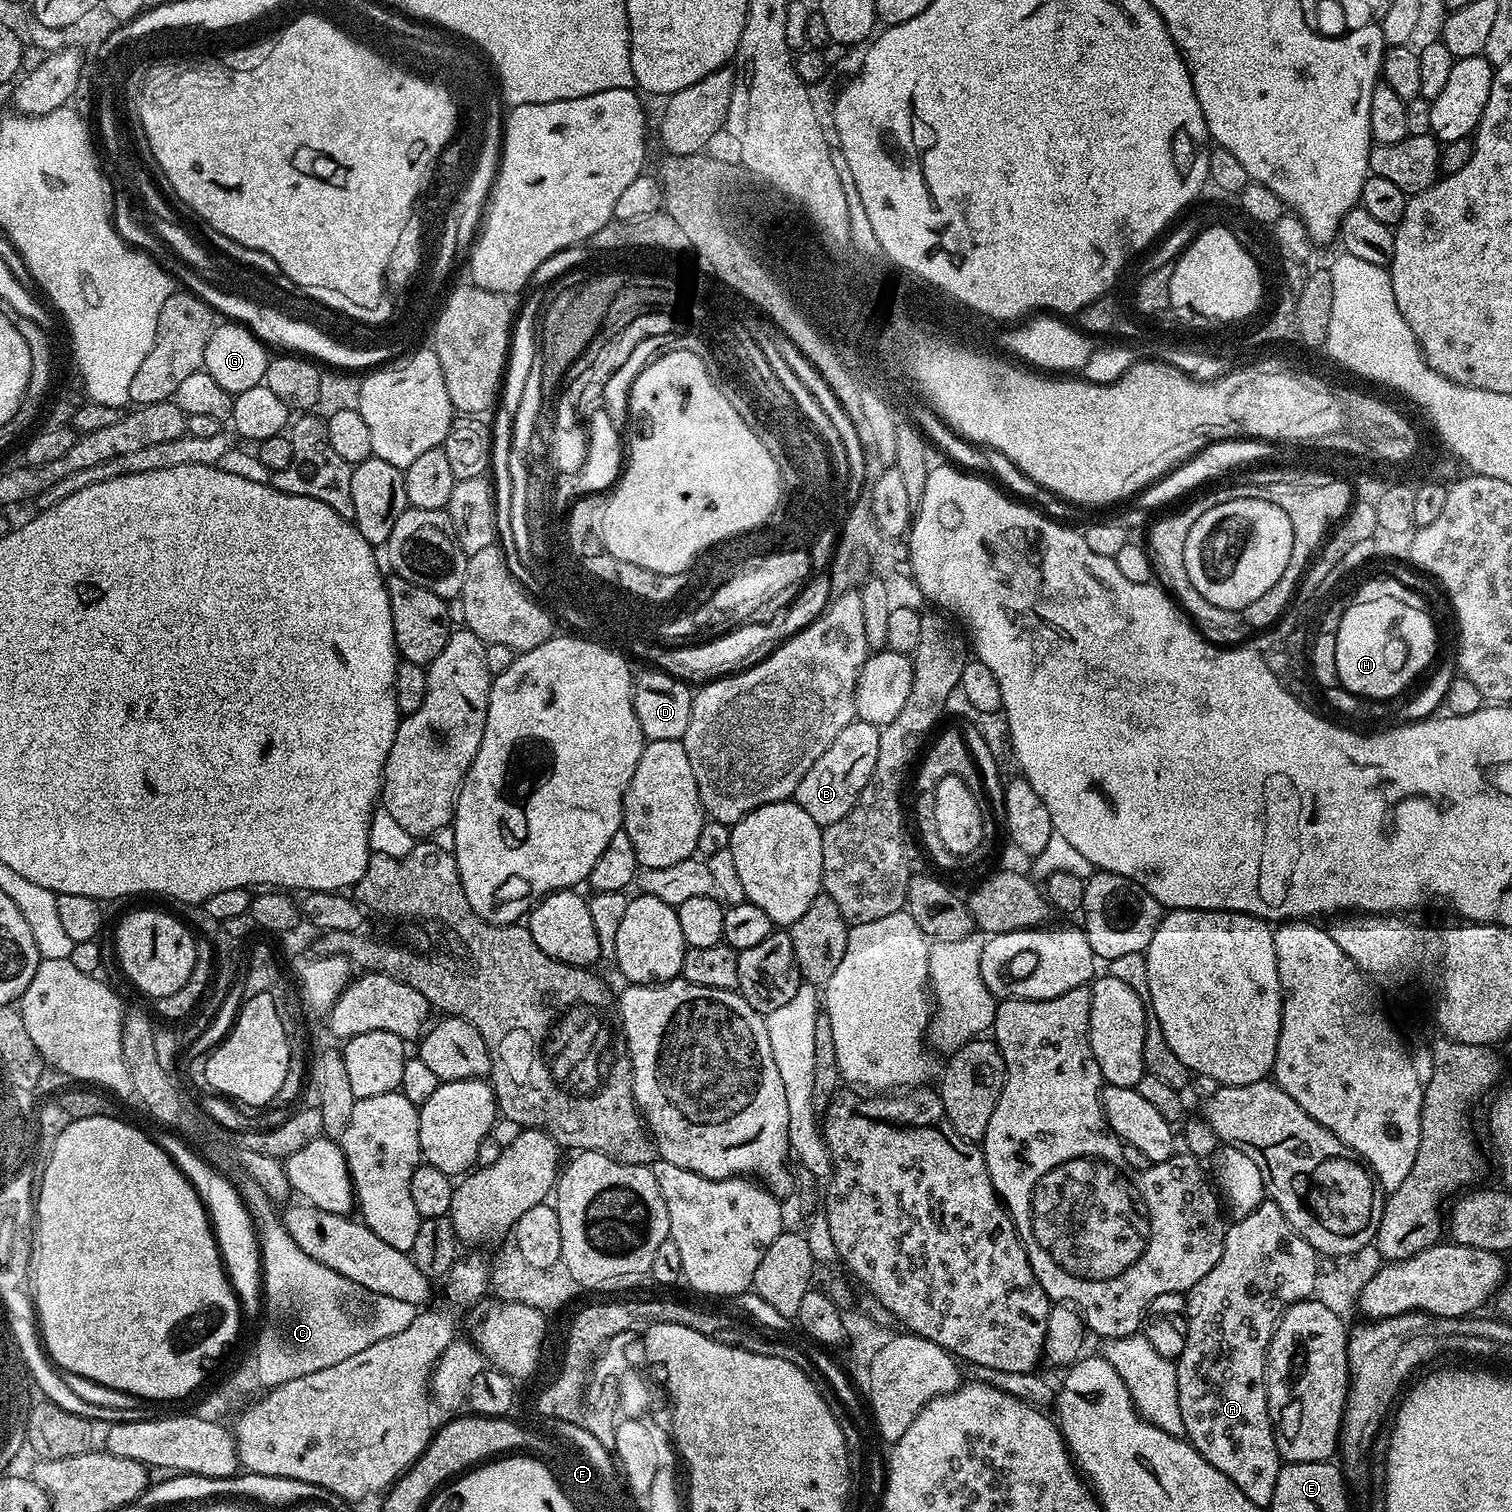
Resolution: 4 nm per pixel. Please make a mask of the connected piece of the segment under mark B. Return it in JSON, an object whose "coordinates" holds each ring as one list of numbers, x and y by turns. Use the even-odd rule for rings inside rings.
{"coordinates":[[859,718,853,720,846,730,842,730,842,734,838,734,838,738,834,738,830,750,826,750,826,754,822,754,810,770,806,770,806,778,802,778,796,787,795,804,802,806,802,810,806,810,806,814,810,814,810,818,821,826,846,818,874,774,879,737,880,728,877,725]]}

